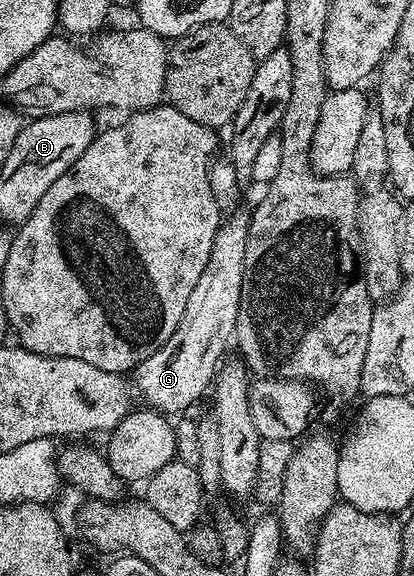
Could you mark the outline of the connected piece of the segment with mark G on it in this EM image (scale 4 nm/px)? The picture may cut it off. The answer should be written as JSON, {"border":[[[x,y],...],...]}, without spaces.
{"border":[[[230,212],[222,220],[215,243],[211,243],[211,259],[207,259],[207,267],[203,267],[199,283],[195,283],[191,296],[187,298],[183,319],[179,319],[179,327],[175,327],[171,339],[167,339],[155,355],[147,355],[143,363],[131,370],[131,385],[140,400],[142,397],[146,406],[166,415],[184,414],[188,405],[195,404],[204,391],[206,394],[226,356],[225,348],[231,345],[237,328],[249,234],[250,214],[241,212]]]}

